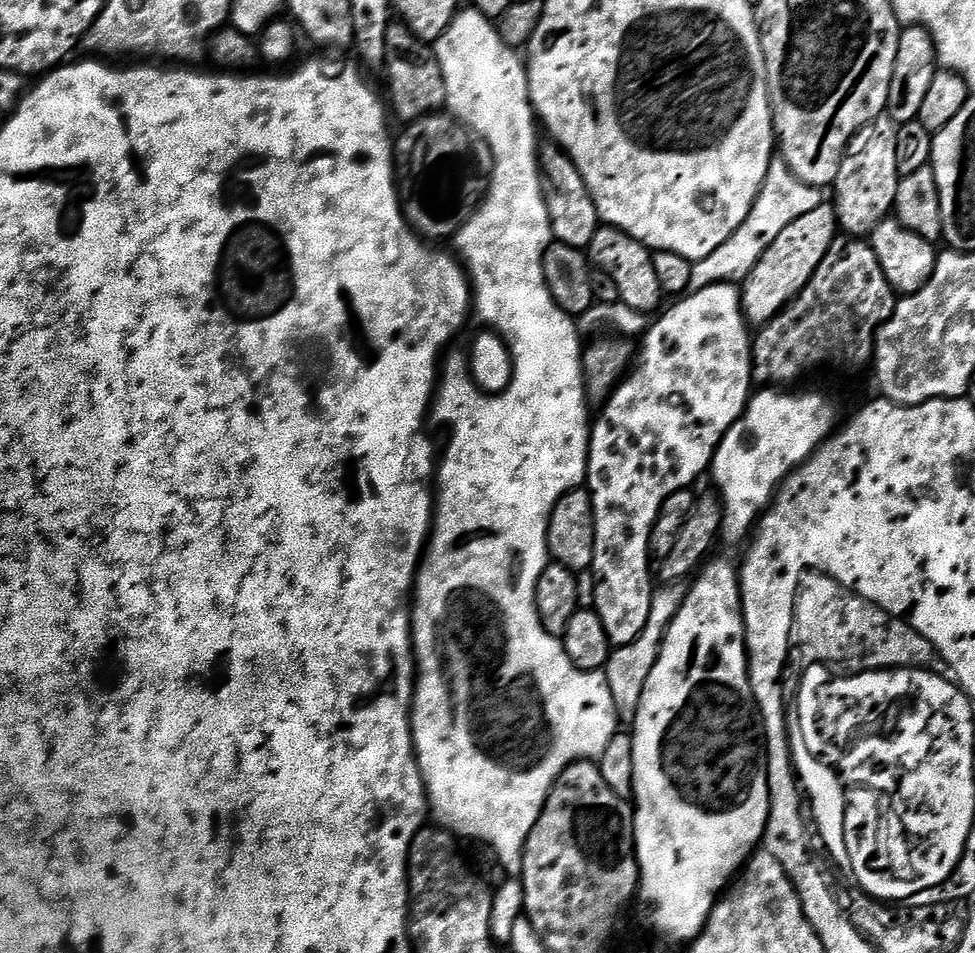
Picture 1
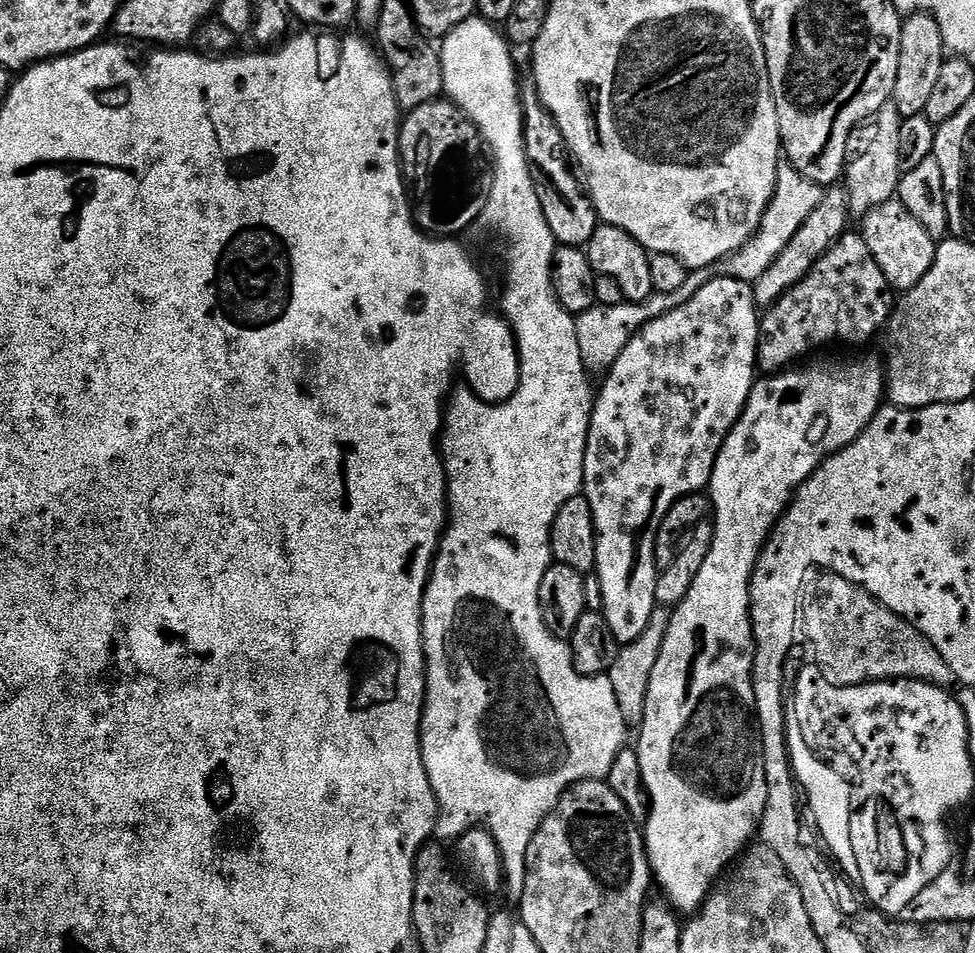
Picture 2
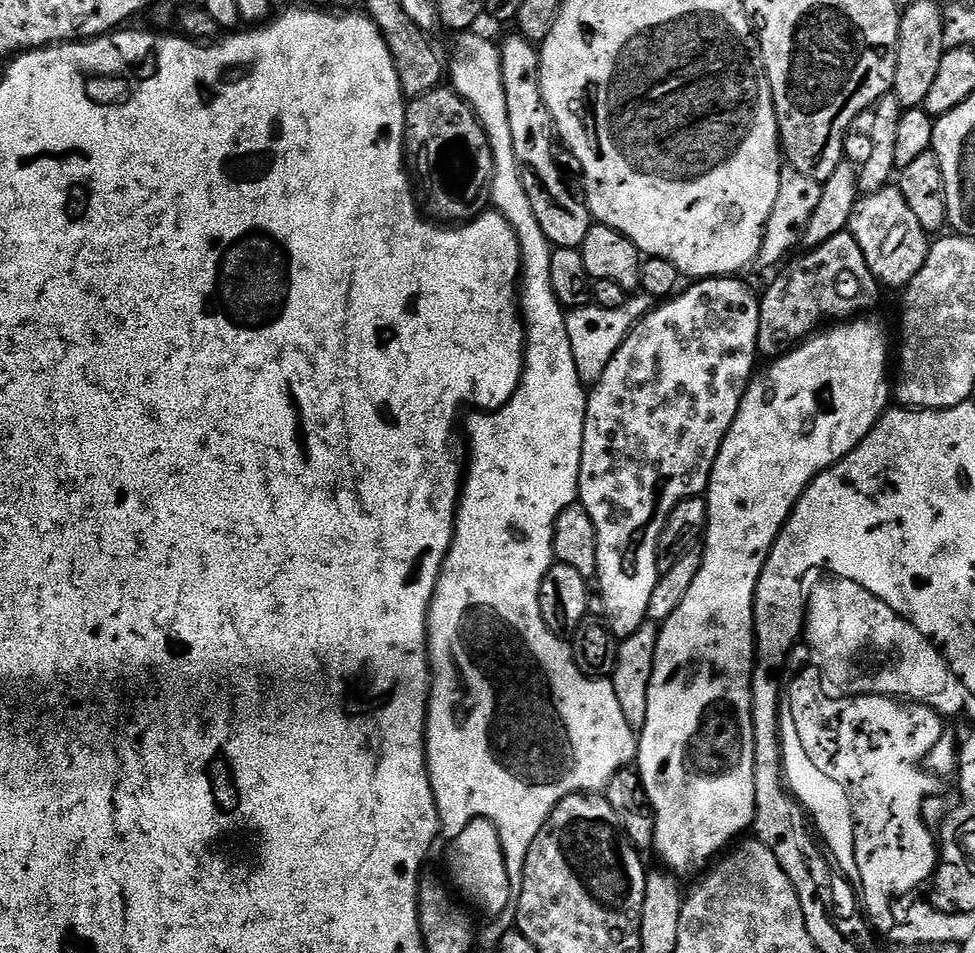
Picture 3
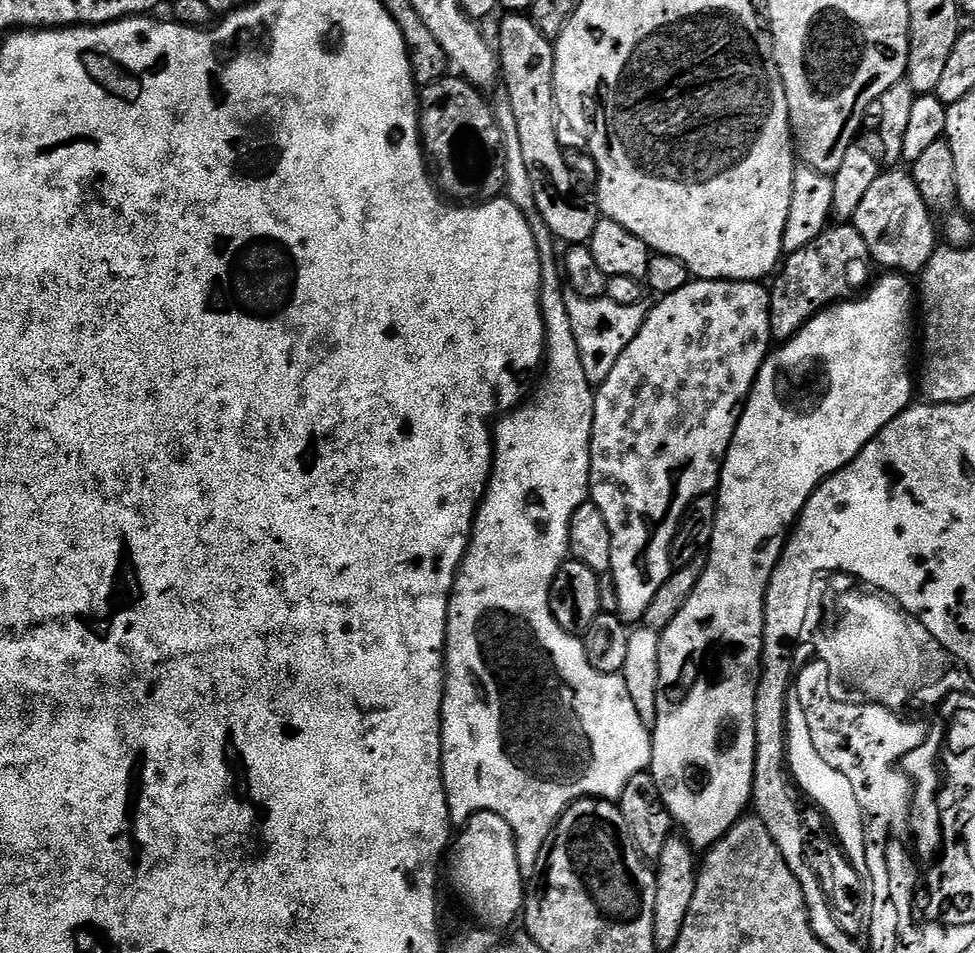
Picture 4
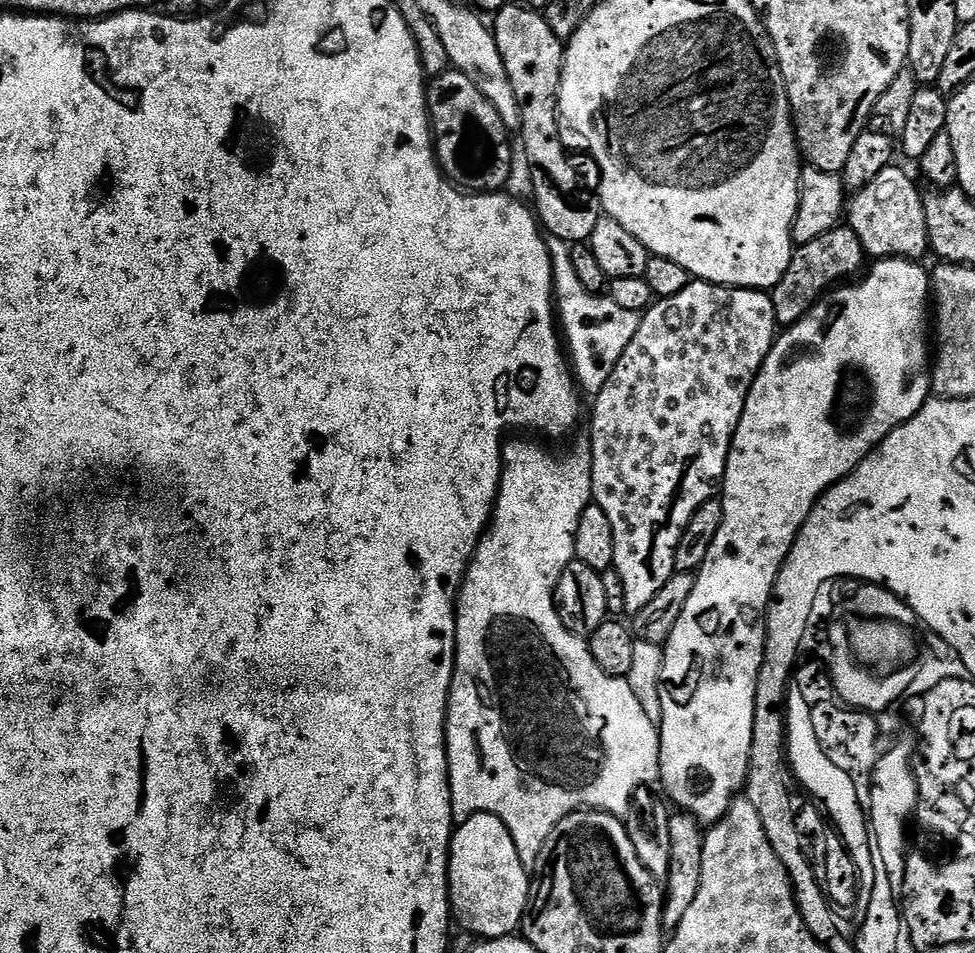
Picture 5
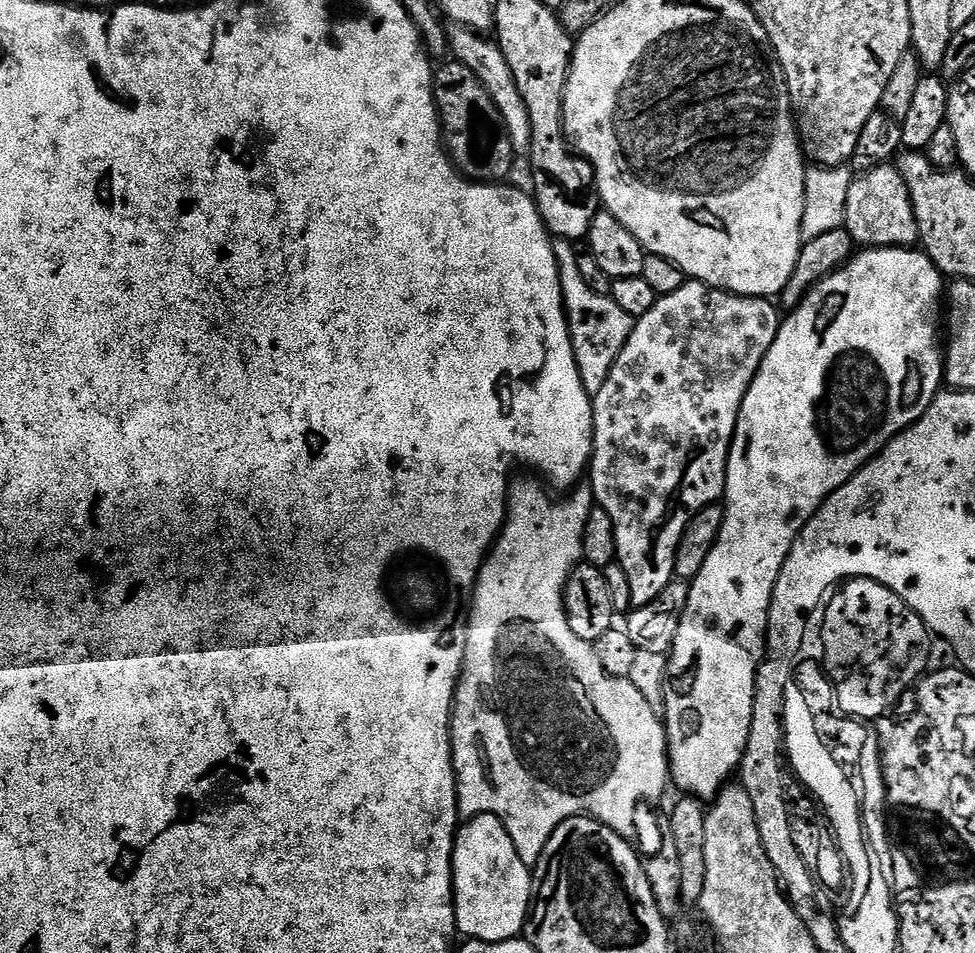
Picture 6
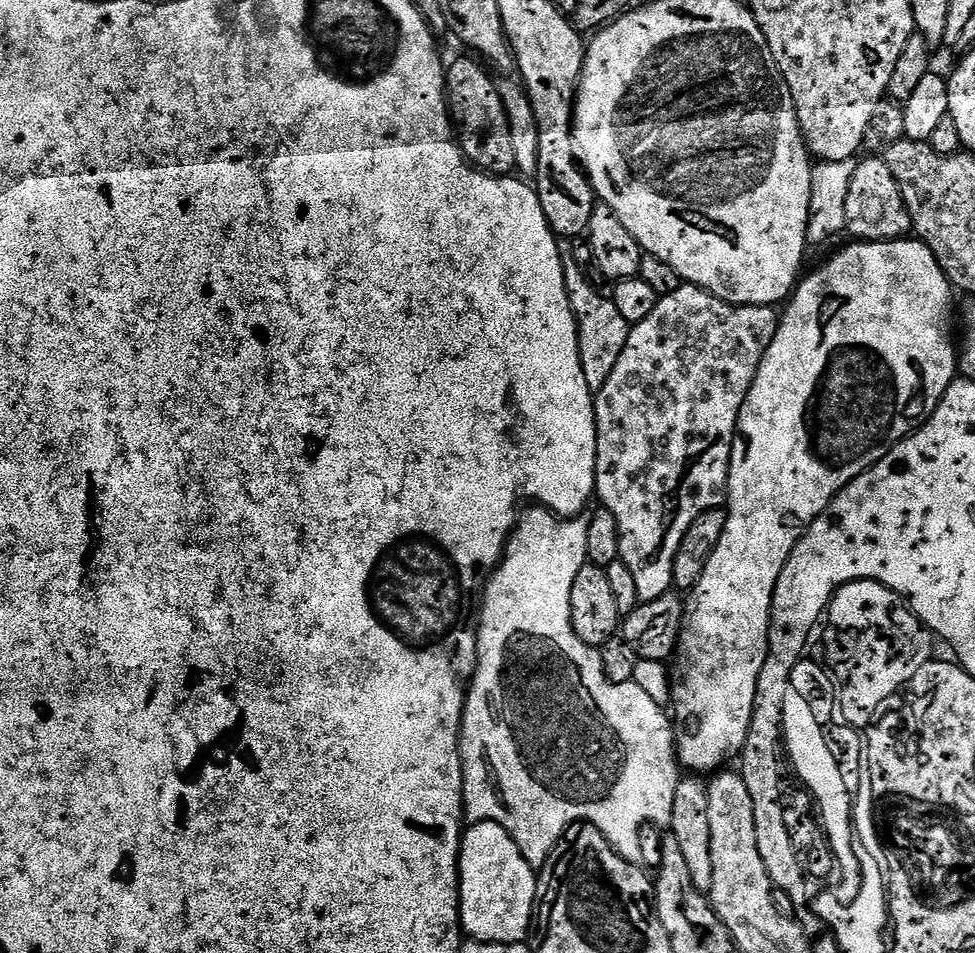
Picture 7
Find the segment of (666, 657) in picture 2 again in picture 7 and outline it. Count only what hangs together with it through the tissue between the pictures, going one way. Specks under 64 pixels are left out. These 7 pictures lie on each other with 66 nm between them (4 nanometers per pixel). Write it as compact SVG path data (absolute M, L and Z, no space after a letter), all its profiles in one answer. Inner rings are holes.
M901 238L883 242L852 242L852 245L850 245L849 248L844 248L837 256L830 257L817 272L812 272L808 277L806 276L807 275L797 283L790 299L787 301L786 307L788 307L788 309L786 309L785 312L782 312L782 315L780 316L778 330L774 334L774 338L770 342L770 346L762 358L758 374L750 386L748 397L740 411L740 417L736 423L736 437L732 443L732 461L730 462L730 470L728 471L728 494L726 497L728 521L722 530L722 538L718 542L718 546L712 551L710 558L706 562L706 570L702 570L700 581L696 583L694 591L689 595L693 596L690 598L687 597L684 606L684 620L680 624L680 634L676 642L674 663L670 668L670 679L672 681L672 703L670 708L674 713L674 743L676 746L676 758L683 767L685 764L685 766L688 767L687 771L692 774L705 774L704 772L708 772L707 774L715 773L717 769L723 765L720 763L722 763L731 752L739 753L748 740L748 731L752 725L752 711L756 708L756 683L758 682L758 674L762 670L762 666L768 657L768 626L772 622L772 595L776 589L778 578L782 574L782 570L786 566L786 562L794 550L794 546L804 537L805 532L807 532L812 523L827 510L829 502L832 501L832 499L836 497L849 482L851 482L851 480L858 478L866 469L875 466L878 461L880 461L880 459L896 445L896 443L900 440L905 440L911 432L916 431L916 429L931 416L932 412L938 406L938 402L946 394L948 387L950 387L953 380L957 379L958 376L958 348L954 343L954 336L952 340L952 295L954 295L954 289L952 285L948 283L944 271L938 266L934 254L921 242L921 240L915 238Z

